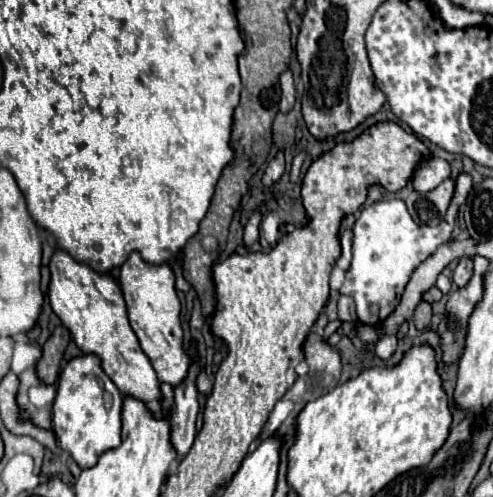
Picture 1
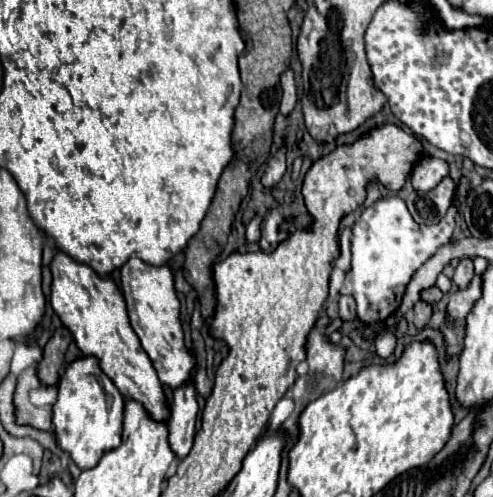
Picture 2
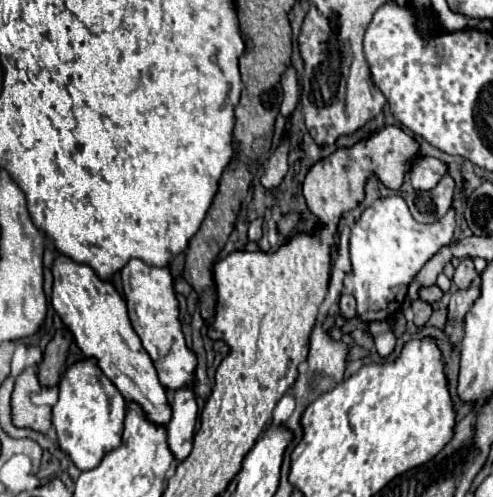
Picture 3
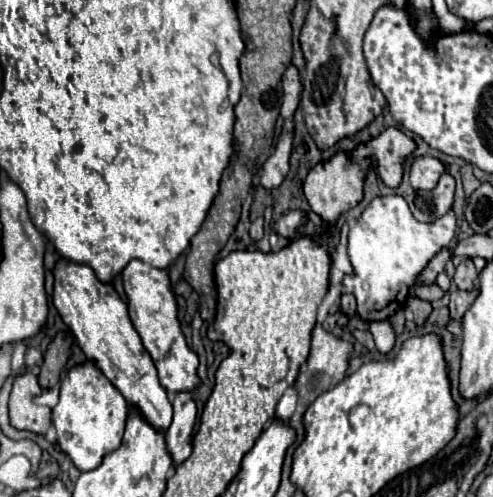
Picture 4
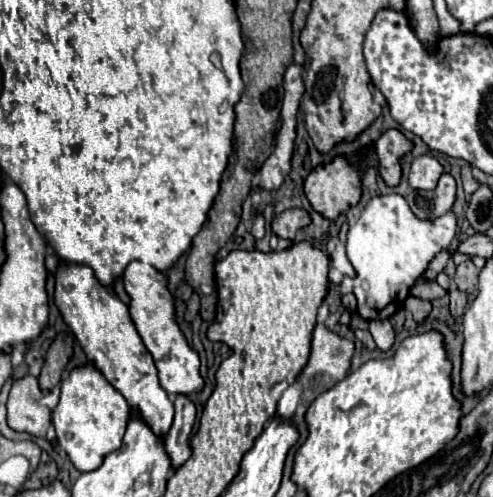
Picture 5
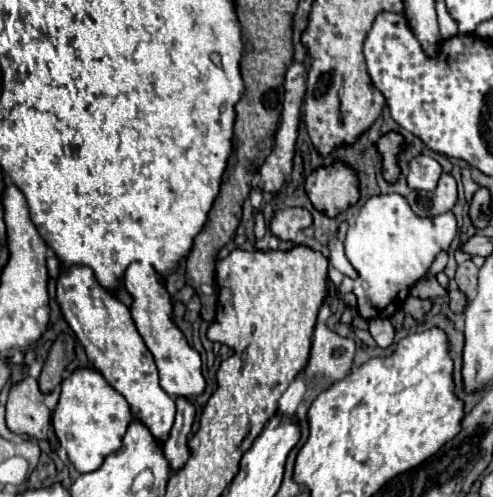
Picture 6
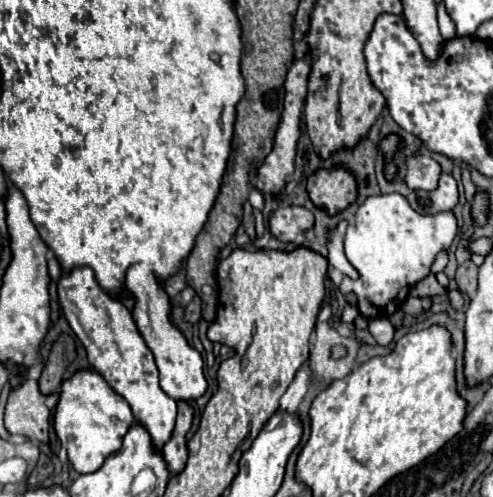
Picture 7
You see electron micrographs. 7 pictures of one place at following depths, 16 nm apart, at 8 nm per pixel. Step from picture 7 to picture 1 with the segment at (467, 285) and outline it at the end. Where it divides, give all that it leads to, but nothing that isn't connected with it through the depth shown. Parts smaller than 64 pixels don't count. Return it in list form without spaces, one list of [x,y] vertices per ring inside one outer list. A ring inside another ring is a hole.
[[[460,258],[456,268],[454,268],[454,282],[462,288],[472,276],[472,260],[470,258]]]

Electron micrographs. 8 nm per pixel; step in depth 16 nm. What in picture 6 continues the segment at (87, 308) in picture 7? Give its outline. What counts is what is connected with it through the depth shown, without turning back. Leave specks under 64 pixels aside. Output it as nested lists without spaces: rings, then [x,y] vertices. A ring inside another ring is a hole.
[[[60,266],[60,274],[56,278],[56,304],[86,350],[90,364],[126,398],[134,416],[142,420],[160,442],[164,442],[174,424],[174,400],[160,388],[154,358],[144,346],[128,308],[112,290],[100,286],[88,266]]]

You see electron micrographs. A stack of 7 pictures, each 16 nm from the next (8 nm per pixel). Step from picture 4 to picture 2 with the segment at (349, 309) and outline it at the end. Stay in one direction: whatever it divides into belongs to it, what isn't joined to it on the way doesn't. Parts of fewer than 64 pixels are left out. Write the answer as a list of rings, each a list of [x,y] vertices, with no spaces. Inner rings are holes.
[[[340,296],[340,302],[338,302],[338,316],[340,316],[342,320],[354,320],[357,317],[355,309],[356,303],[352,296]]]

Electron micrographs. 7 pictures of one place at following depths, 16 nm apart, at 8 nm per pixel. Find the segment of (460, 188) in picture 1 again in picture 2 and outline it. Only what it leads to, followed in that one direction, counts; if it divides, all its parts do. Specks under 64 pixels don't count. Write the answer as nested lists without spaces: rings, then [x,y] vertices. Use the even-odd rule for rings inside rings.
[[[460,176],[456,186],[456,198],[448,208],[448,214],[436,224],[416,224],[400,198],[382,198],[364,208],[356,224],[352,226],[352,268],[346,272],[340,294],[350,294],[356,300],[358,318],[364,324],[384,322],[400,304],[406,284],[412,274],[442,246],[448,244],[454,232],[456,202],[464,202],[470,190],[470,178]]]

